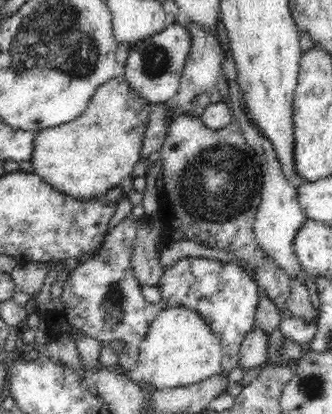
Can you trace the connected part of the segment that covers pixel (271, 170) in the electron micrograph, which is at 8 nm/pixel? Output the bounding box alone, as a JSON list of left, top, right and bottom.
[222,52,308,279]

